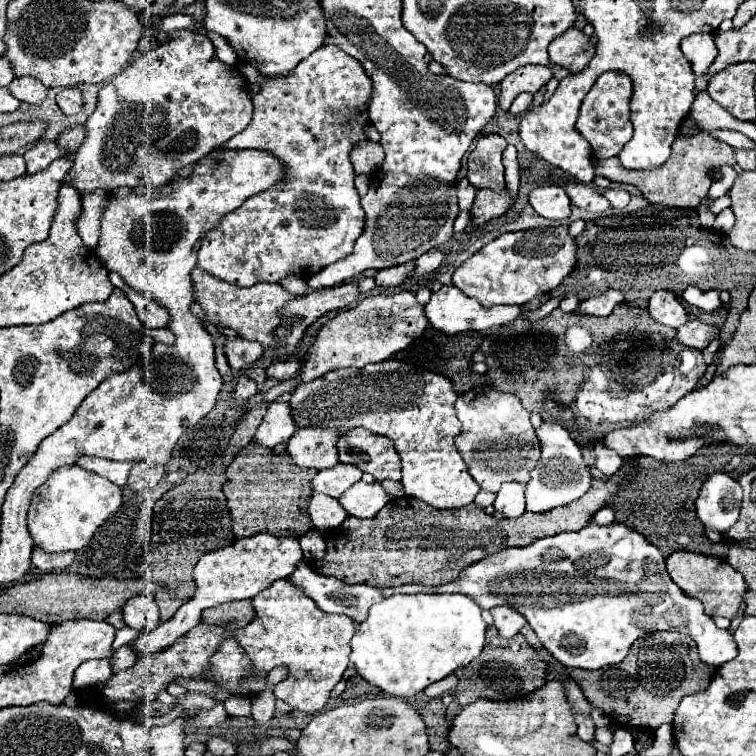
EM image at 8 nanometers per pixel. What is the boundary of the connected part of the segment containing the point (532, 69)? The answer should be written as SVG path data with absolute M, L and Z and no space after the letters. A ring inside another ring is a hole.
M522 66L514 74L506 76L500 82L498 104L508 110L510 102L520 92L538 92L552 78L552 70L548 66Z

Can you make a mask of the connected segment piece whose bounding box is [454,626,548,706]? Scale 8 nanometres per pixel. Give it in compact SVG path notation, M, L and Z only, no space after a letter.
M488 626L486 630L486 646L468 666L458 668L454 674L458 676L458 686L454 688L454 694L460 702L460 706L470 704L470 700L476 698L492 698L492 700L510 700L518 696L526 696L532 690L540 688L546 680L548 666L540 662L536 656L536 650L526 642L522 634L516 634L512 640L502 640L494 626Z

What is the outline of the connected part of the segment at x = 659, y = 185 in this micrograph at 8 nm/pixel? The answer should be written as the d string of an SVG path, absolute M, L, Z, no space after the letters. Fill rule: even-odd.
M696 134L696 136L678 136L672 144L672 154L664 162L664 166L654 170L628 170L620 164L620 158L606 158L606 160L592 160L594 174L604 176L614 182L626 182L634 184L644 198L650 204L660 204L668 208L696 208L704 196L708 194L708 188L712 184L712 172L718 170L724 164L736 164L732 156L732 148L710 134Z

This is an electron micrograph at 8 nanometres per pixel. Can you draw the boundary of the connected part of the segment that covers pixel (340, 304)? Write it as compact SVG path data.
M356 282L316 290L306 296L298 296L296 300L290 300L284 304L282 322L274 330L274 336L280 340L282 348L292 348L300 342L304 330L312 322L328 314L328 310L340 310L354 304L354 298L358 296L360 296L360 290Z

